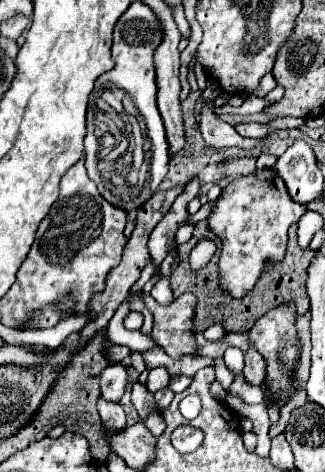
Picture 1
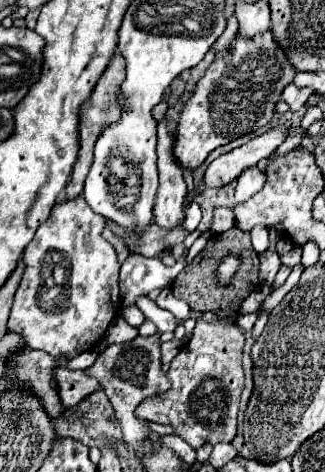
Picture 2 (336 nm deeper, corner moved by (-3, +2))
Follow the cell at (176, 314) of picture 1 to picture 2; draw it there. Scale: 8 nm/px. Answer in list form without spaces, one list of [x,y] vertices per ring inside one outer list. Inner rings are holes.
[[[203,320],[197,321],[192,340],[182,350],[182,362],[172,362],[168,370],[172,390],[168,390],[164,398],[148,398],[148,402],[140,404],[136,414],[150,422],[170,424],[176,434],[194,448],[204,444],[232,442],[236,436],[236,416],[244,390],[244,342],[246,336],[236,324],[226,322],[221,327]]]

